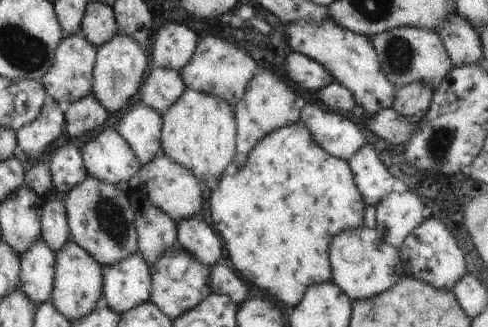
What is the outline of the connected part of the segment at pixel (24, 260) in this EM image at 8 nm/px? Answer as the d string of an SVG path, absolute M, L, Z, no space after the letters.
M38 239L19 256L19 286L32 305L48 302L53 283L54 253Z

